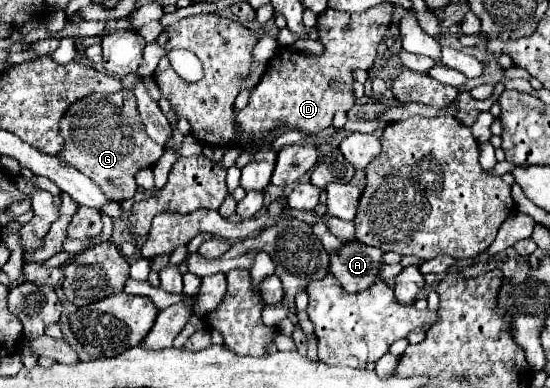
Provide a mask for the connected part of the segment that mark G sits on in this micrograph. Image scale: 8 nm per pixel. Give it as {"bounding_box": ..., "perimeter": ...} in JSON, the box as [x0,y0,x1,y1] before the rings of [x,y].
{"bounding_box":[58,89,164,203],"perimeter":[[[120,89],[110,95],[96,93],[72,103],[60,119],[60,137],[64,139],[64,147],[58,157],[90,177],[110,199],[116,199],[118,203],[134,197],[136,173],[144,167],[152,167],[164,153],[164,147],[146,135],[136,109],[136,97],[130,89]]]}

